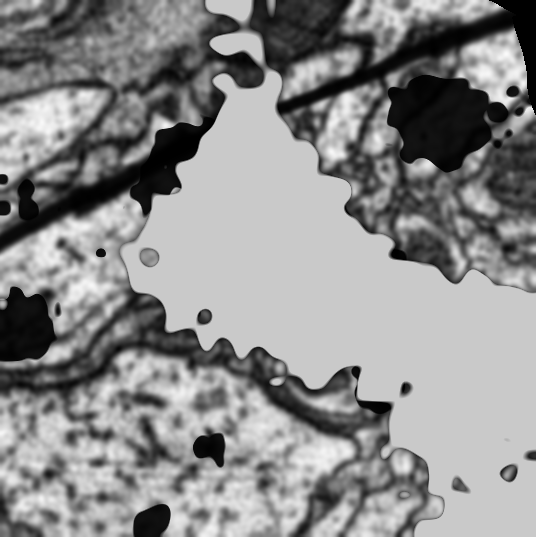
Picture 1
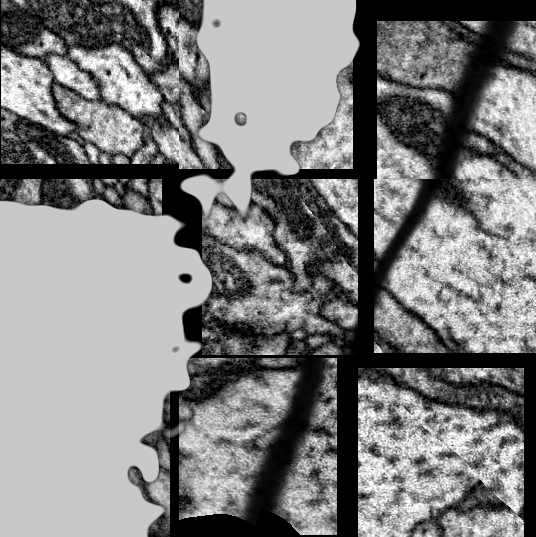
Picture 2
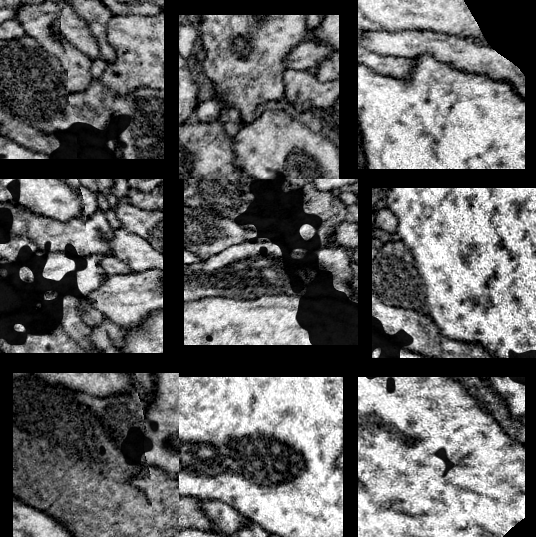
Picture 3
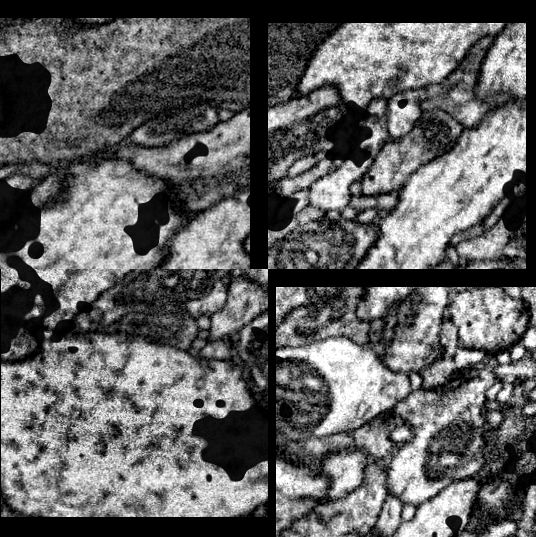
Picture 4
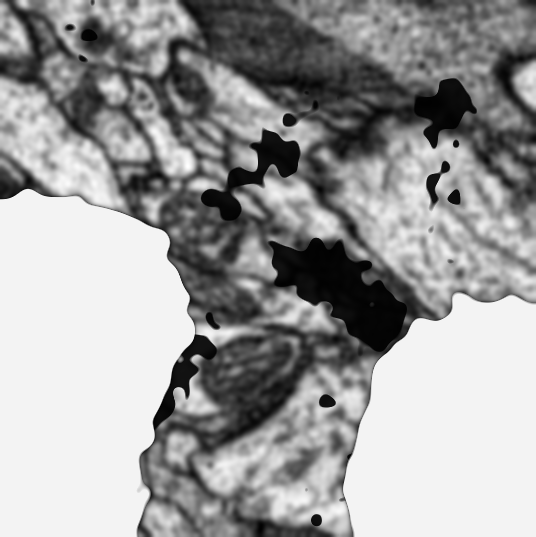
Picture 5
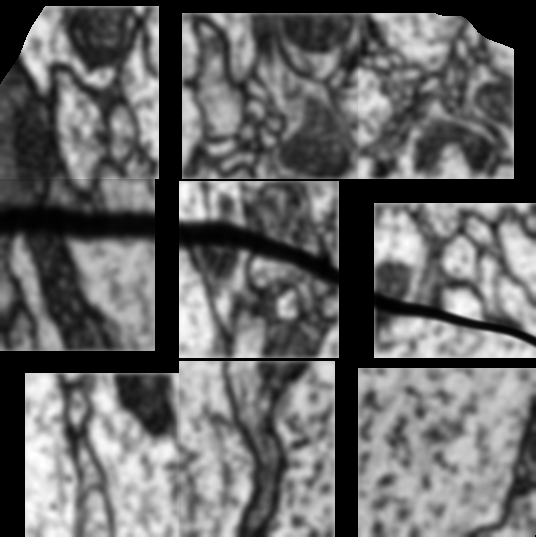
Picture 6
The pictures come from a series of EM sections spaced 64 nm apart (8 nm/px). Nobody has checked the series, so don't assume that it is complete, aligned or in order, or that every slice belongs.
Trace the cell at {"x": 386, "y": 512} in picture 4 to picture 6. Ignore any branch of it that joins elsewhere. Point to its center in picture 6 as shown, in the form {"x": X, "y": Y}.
{"x": 478, "y": 228}

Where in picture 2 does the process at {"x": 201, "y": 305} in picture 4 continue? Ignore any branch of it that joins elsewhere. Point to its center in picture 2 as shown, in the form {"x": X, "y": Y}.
{"x": 343, "y": 313}

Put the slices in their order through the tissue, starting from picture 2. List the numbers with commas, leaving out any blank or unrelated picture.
2, 6, 3, 1, 5, 4

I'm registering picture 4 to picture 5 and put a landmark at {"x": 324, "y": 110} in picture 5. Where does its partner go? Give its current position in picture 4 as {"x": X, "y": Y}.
{"x": 192, "y": 124}

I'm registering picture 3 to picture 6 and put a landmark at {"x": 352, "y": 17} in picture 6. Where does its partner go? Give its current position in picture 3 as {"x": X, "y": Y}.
{"x": 54, "y": 56}

